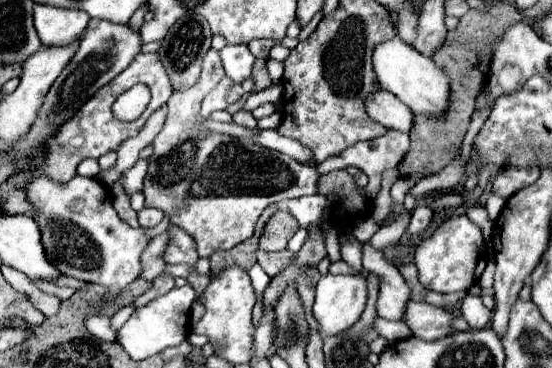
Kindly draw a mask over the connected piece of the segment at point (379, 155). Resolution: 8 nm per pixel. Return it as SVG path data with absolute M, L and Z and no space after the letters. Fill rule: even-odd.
M389 129L385 135L381 137L375 137L375 139L369 139L369 141L359 141L355 145L351 145L349 149L345 149L343 153L335 155L335 157L329 157L325 159L323 163L317 165L317 171L323 175L327 171L337 171L337 169L345 169L349 165L353 167L359 167L365 171L365 175L369 177L369 185L365 187L365 195L369 199L375 199L377 193L381 191L381 173L387 169L387 167L397 167L403 157L407 155L409 151L409 135L407 133L401 133L401 131L395 131L395 129Z

